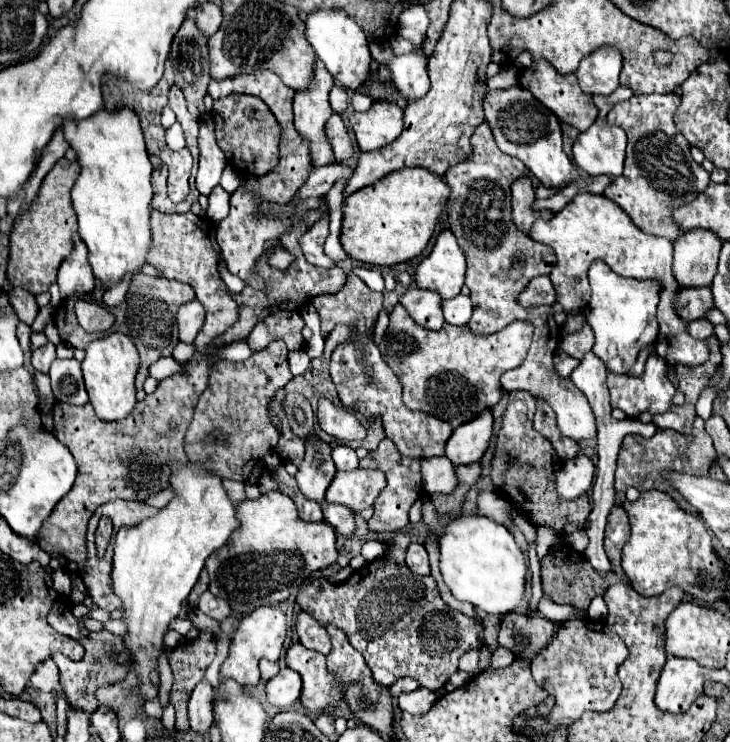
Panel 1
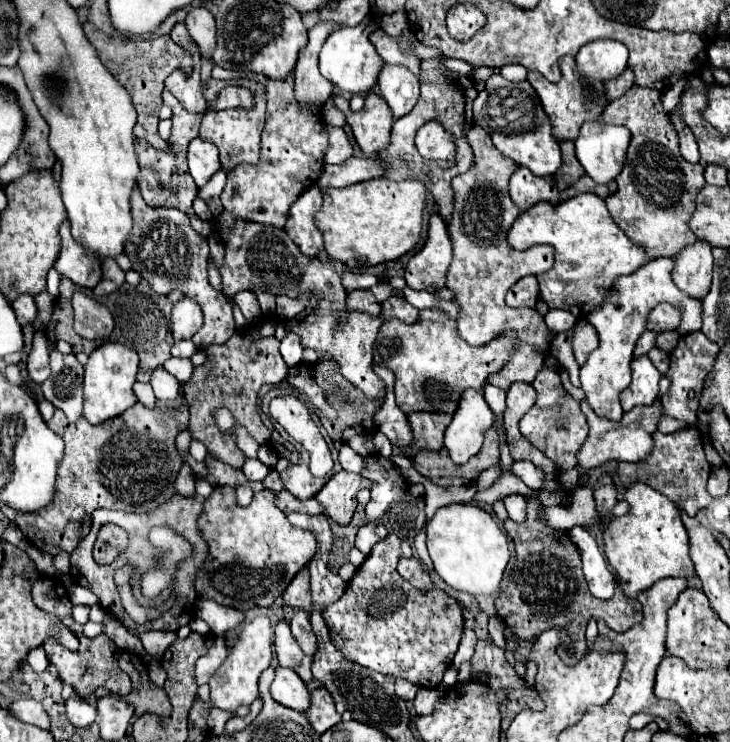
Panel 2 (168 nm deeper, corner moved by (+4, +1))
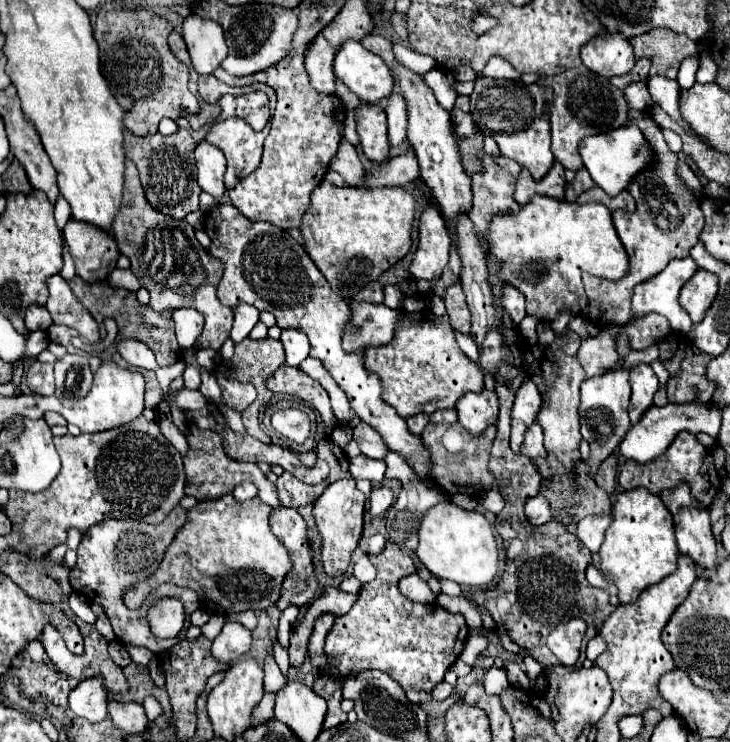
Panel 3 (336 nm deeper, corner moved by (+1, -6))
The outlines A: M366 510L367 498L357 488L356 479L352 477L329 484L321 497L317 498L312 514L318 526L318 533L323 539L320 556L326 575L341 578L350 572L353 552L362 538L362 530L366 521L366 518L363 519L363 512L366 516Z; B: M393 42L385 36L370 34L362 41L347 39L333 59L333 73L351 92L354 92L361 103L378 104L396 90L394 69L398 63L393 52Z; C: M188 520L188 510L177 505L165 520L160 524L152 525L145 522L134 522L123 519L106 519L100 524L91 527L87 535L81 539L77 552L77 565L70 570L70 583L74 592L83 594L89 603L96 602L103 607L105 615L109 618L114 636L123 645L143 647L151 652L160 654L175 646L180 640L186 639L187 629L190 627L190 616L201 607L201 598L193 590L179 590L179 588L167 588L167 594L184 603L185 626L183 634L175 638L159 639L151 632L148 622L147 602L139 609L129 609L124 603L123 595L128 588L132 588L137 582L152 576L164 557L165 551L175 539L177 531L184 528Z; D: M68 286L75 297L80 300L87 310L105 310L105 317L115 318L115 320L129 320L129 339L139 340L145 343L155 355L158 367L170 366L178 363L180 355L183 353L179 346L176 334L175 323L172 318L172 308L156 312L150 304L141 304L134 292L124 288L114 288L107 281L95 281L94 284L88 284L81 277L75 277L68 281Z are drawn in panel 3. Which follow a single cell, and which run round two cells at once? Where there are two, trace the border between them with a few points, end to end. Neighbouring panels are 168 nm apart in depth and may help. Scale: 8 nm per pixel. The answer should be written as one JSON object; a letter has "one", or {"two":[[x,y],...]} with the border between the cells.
{"A":"one","B":{"two":[[362,41],[361,43],[376,53],[392,72]]},"C":"one","D":"one"}

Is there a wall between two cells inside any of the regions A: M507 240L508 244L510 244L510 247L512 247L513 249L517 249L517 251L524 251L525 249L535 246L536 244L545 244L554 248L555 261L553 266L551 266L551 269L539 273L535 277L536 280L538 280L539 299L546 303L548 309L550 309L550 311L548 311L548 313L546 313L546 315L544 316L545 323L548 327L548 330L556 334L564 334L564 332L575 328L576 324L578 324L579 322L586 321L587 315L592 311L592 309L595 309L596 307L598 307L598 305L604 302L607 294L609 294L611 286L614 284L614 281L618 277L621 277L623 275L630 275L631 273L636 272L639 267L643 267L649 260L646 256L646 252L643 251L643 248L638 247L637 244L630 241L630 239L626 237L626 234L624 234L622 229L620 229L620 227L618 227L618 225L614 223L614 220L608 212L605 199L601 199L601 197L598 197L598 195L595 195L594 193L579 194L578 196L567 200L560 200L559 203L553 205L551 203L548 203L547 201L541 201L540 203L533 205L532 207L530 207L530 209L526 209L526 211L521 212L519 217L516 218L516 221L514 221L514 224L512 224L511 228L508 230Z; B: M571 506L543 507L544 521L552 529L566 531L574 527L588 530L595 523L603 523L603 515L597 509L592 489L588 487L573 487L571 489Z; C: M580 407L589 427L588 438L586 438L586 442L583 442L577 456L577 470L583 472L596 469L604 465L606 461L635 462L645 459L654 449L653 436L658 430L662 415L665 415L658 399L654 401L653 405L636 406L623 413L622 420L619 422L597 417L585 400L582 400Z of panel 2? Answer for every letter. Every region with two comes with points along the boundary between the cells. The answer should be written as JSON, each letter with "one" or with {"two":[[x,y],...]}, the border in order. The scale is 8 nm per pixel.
{"A":{"two":[[550,310],[559,308],[568,311],[578,322]]},"B":"one","C":"one"}

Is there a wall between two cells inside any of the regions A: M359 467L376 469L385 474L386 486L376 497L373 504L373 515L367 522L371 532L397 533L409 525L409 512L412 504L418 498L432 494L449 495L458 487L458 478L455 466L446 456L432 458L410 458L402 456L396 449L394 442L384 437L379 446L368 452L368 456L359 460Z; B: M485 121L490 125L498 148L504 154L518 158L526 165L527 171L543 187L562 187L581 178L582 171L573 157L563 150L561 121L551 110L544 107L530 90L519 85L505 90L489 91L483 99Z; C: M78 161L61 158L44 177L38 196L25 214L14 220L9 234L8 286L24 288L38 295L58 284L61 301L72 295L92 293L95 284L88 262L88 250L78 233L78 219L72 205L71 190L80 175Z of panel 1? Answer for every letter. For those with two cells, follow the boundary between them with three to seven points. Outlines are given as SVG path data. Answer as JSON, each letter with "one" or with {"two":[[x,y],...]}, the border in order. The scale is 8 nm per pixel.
{"A":{"two":[[421,459],[420,473],[424,494]]},"B":"one","C":{"two":[[76,235],[72,237],[73,247],[71,251],[58,266],[55,283]]}}

